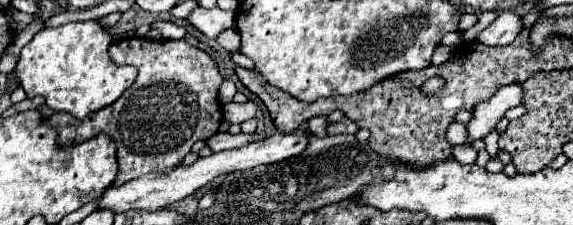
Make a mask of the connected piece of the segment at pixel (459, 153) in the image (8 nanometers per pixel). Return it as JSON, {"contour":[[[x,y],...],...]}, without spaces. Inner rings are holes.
{"contour":[[[460,144],[460,146],[454,146],[452,150],[454,158],[462,164],[474,164],[476,162],[476,156],[478,156],[478,150],[474,150],[472,146],[466,146],[466,144]]]}

